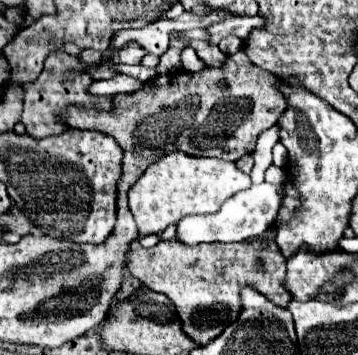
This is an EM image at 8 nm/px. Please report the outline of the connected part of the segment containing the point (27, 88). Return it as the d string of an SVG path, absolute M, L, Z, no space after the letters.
M56 49L54 53L50 53L44 61L44 69L42 73L30 81L30 83L22 83L22 91L24 91L24 111L20 121L26 127L26 133L32 135L34 139L44 139L50 135L58 135L64 133L66 129L70 129L64 121L62 115L66 115L68 107L82 107L82 109L98 109L104 113L110 113L110 109L114 109L114 101L110 95L100 97L100 95L92 95L88 93L88 87L92 85L92 77L90 73L86 73L86 65L70 55L64 53L62 49Z

